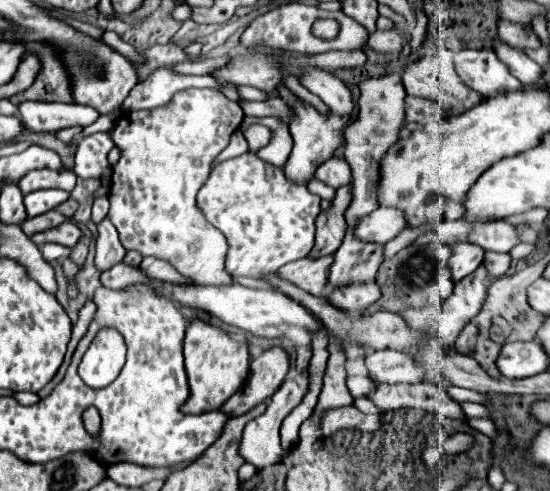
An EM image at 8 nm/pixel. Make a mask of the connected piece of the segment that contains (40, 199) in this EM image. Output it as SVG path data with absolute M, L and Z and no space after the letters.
M38 190L38 192L30 192L24 196L24 206L26 206L28 216L38 216L56 208L60 202L68 198L70 194L62 190Z

